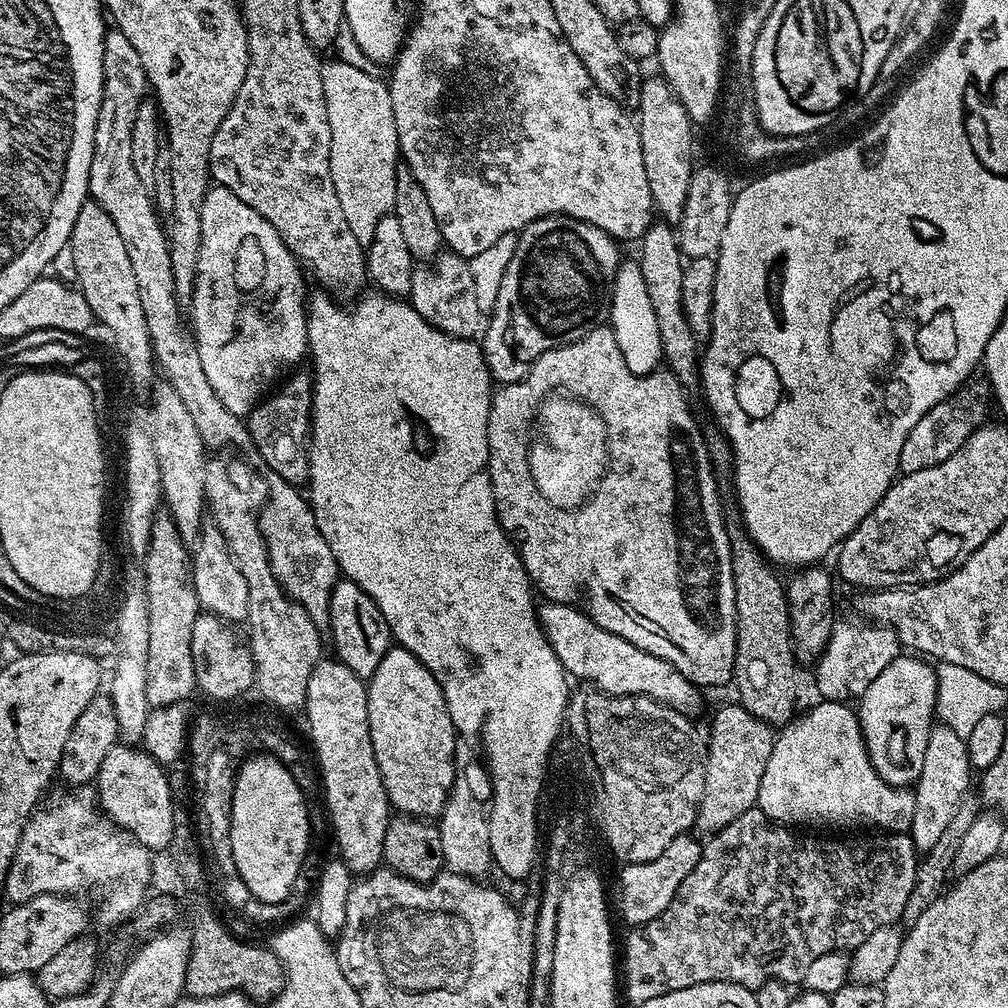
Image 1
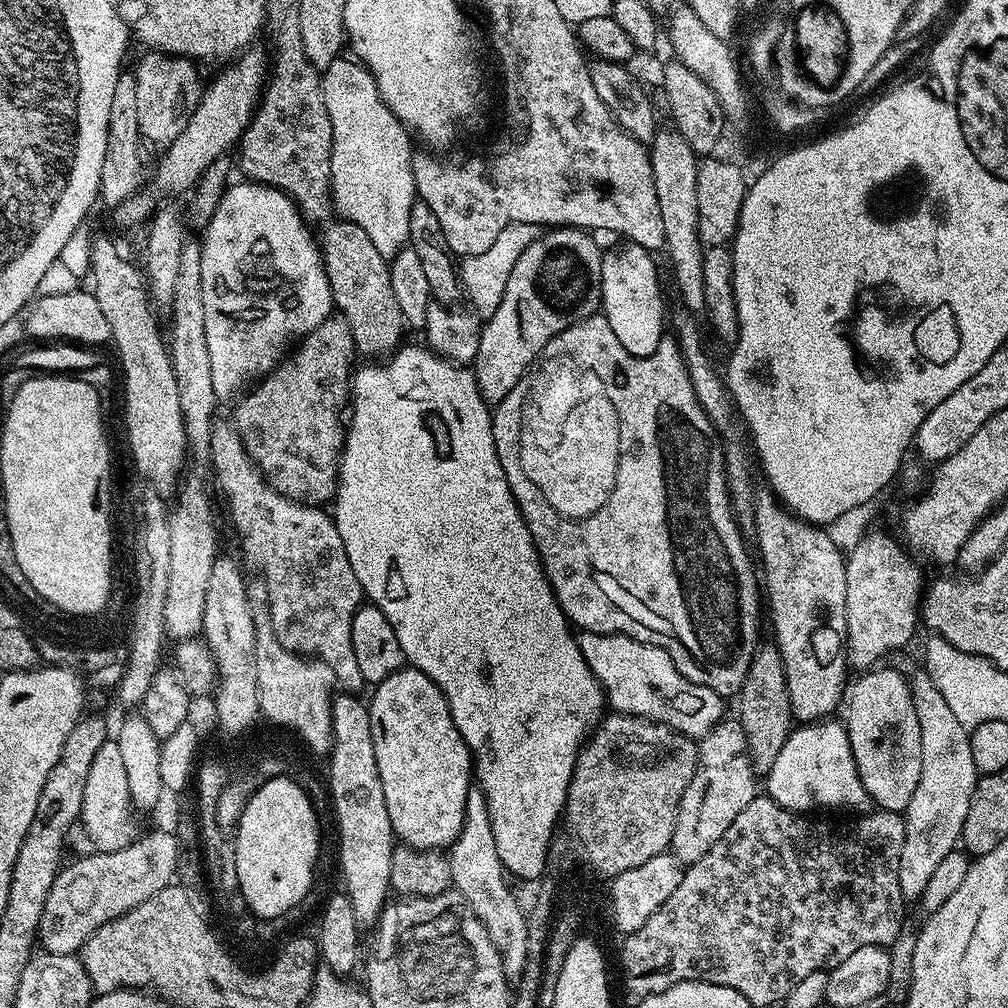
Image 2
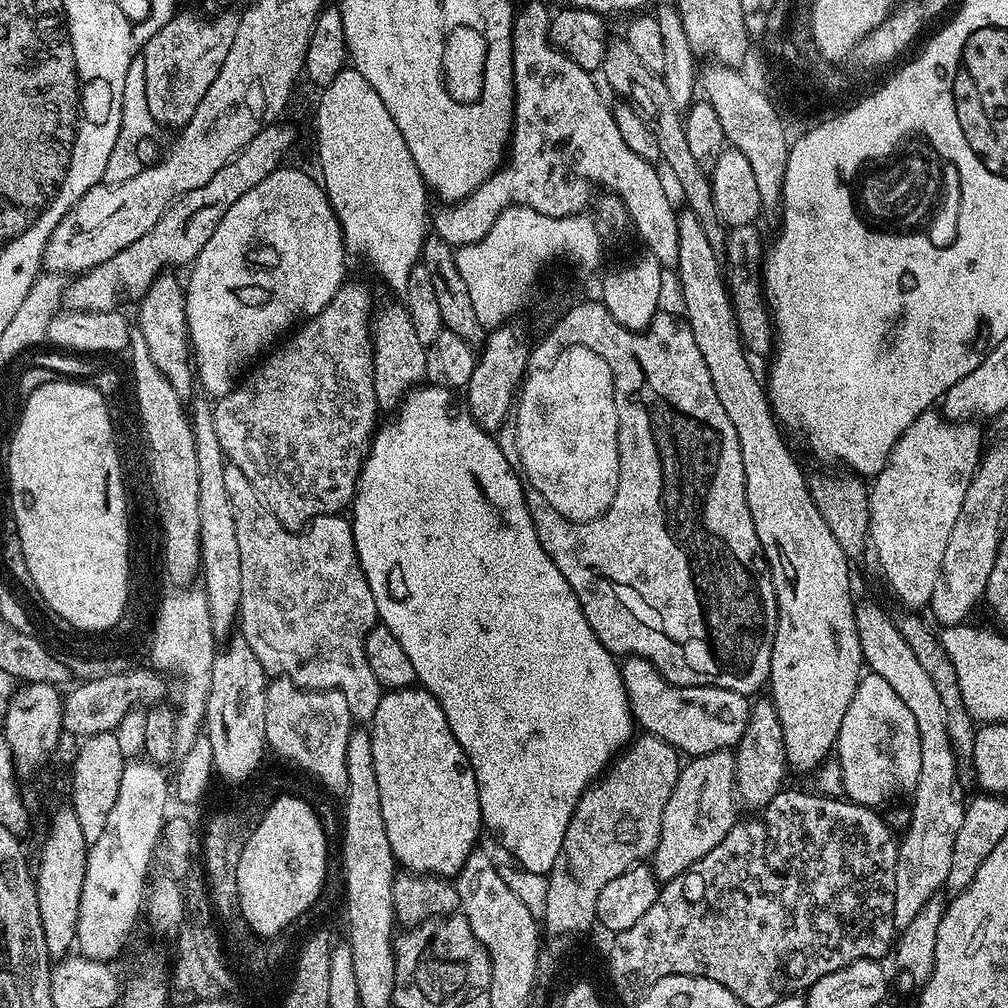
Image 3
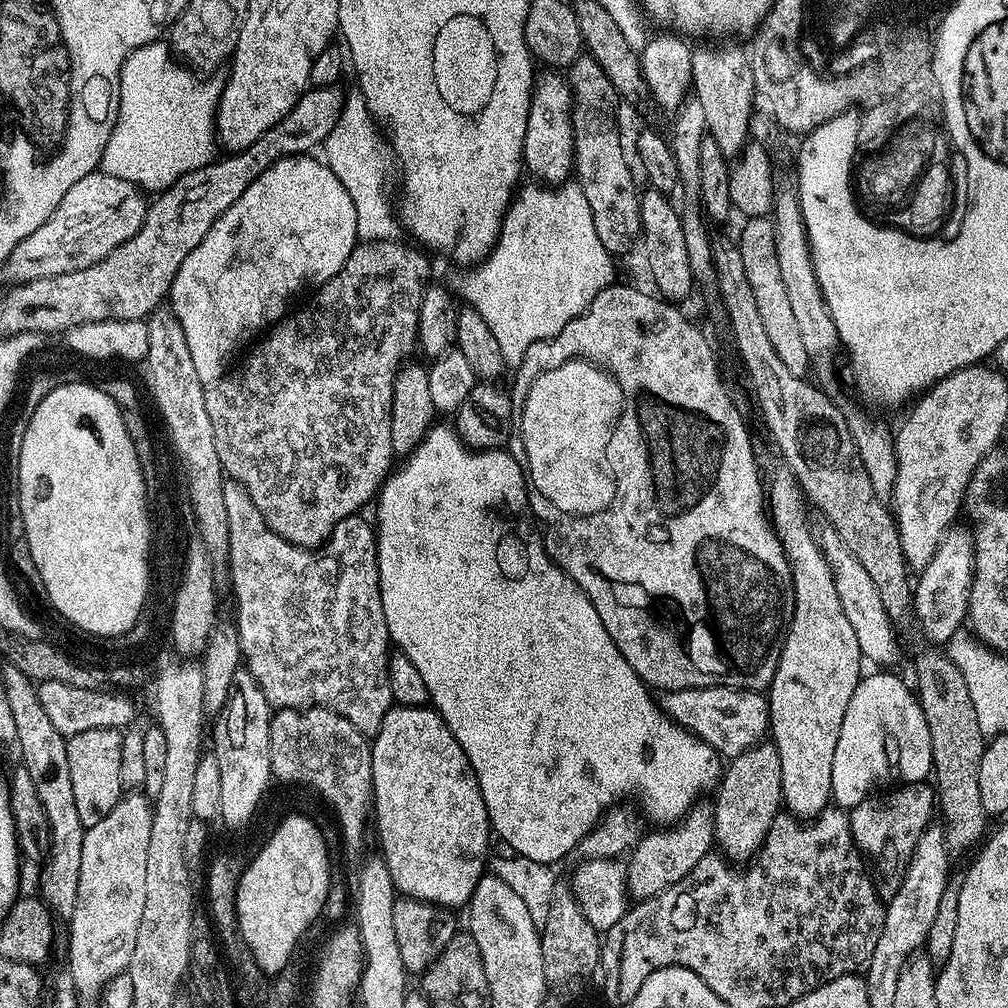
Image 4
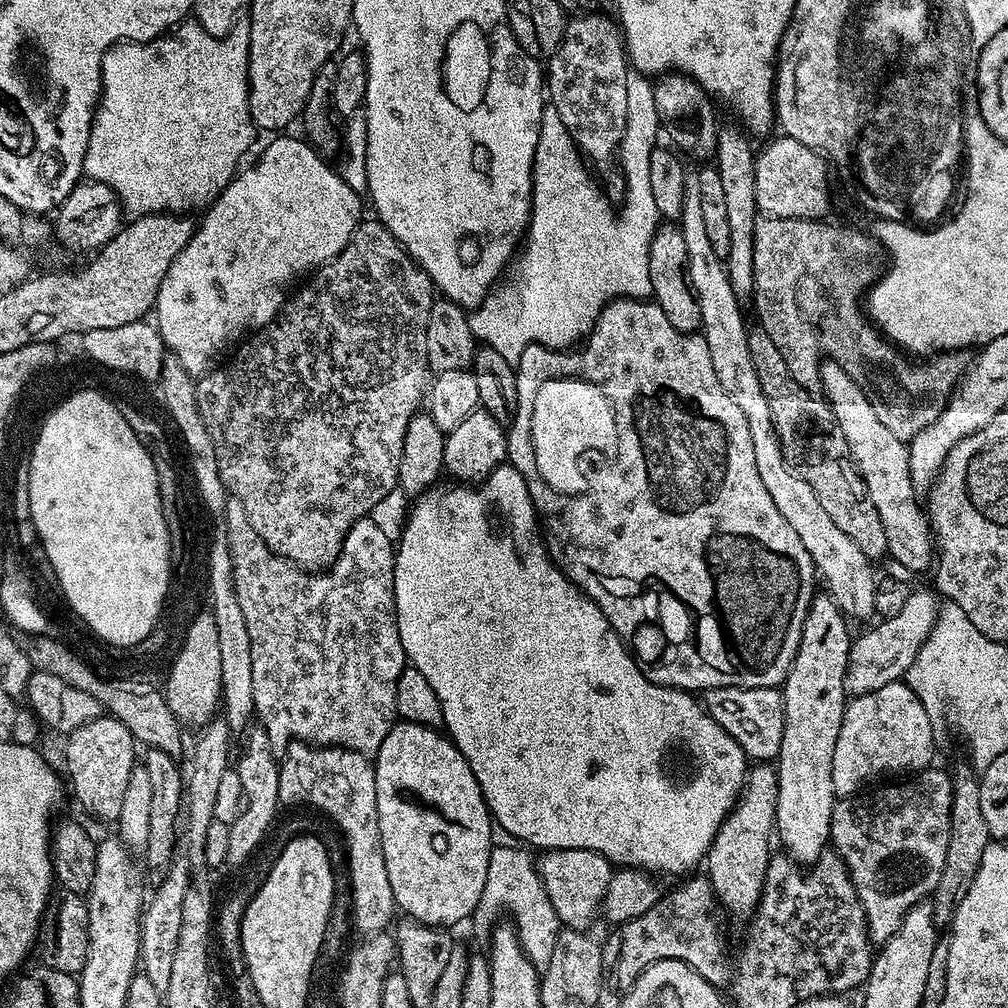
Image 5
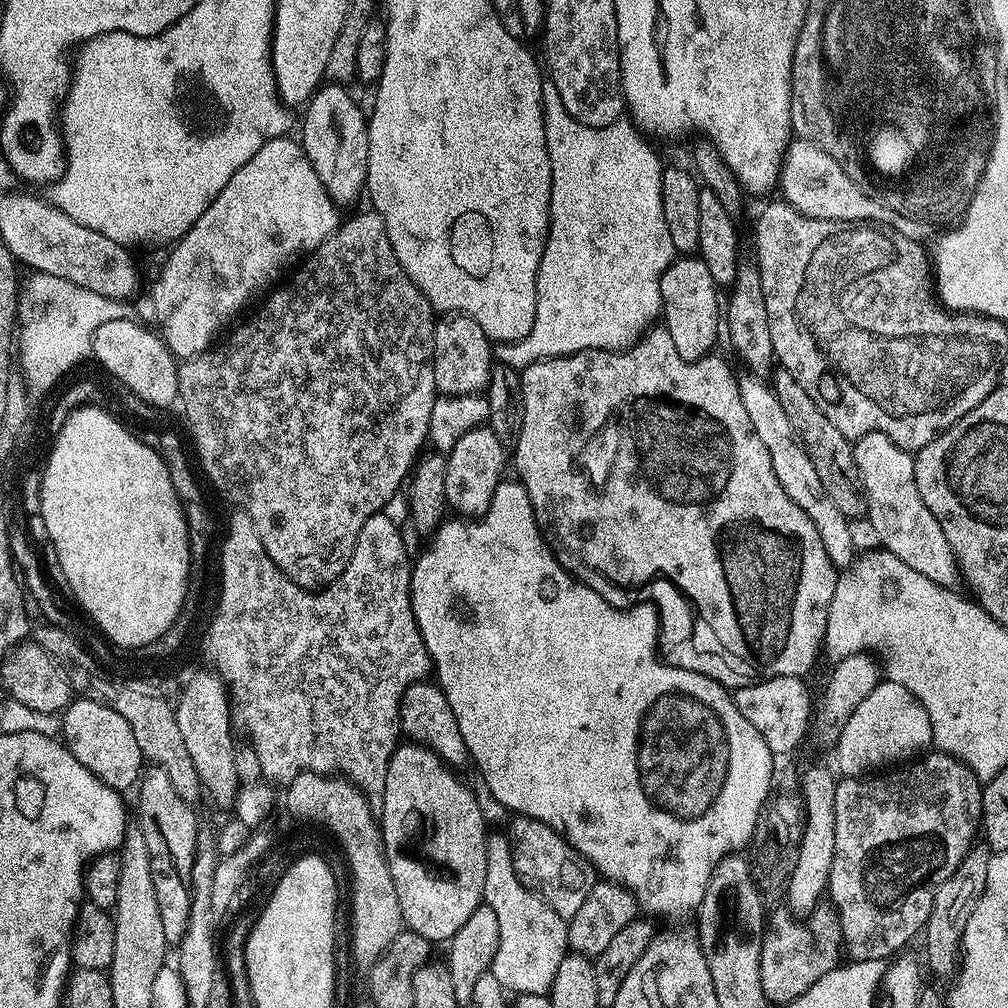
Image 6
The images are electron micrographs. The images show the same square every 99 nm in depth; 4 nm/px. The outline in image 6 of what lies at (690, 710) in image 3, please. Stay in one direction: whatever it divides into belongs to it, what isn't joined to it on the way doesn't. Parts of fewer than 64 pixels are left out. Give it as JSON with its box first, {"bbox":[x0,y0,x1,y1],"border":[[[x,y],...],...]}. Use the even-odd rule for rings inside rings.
{"bbox":[732,676,814,758],"border":[[[783,676],[782,678],[770,678],[750,686],[742,686],[732,692],[732,701],[742,712],[742,718],[758,730],[770,746],[773,757],[780,758],[787,752],[792,752],[804,740],[804,734],[809,733],[810,719],[814,712],[814,696],[808,693],[805,681],[799,676]]]}

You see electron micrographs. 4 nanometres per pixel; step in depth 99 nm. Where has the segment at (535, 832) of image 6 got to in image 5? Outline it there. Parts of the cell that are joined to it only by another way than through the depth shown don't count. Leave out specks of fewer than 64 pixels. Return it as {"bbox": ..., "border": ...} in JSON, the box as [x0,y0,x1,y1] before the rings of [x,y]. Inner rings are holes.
{"bbox":[538,848,614,929],"border":[[[549,848],[538,856],[539,874],[564,928],[591,929],[614,871],[611,860],[585,848]]]}

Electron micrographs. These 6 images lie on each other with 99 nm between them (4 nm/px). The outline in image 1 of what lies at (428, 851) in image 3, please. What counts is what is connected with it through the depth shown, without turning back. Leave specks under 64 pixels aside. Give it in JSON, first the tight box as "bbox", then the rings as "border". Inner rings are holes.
{"bbox":[366,646,458,817],"border":[[[393,646],[366,685],[370,741],[389,805],[405,816],[439,817],[456,777],[458,733],[434,674],[410,650]]]}

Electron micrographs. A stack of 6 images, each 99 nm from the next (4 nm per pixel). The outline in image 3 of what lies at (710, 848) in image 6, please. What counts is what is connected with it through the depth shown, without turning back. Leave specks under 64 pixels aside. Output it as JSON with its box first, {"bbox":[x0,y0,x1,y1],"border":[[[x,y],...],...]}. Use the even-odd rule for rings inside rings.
{"bbox":[350,384,634,875],"border":[[[437,384],[417,386],[404,397],[403,404],[393,415],[397,416],[389,424],[381,423],[377,427],[364,457],[364,464],[360,467],[356,497],[350,505],[356,557],[362,566],[362,574],[366,574],[370,594],[374,594],[379,623],[386,625],[390,634],[398,638],[406,658],[410,658],[414,666],[419,687],[425,688],[442,706],[446,722],[450,722],[450,730],[454,738],[458,738],[474,770],[483,827],[487,831],[489,828],[500,839],[501,846],[513,856],[512,860],[519,867],[545,875],[554,866],[558,850],[562,850],[566,826],[570,826],[570,818],[582,794],[605,775],[608,765],[633,739],[634,721],[617,657],[602,644],[598,634],[594,634],[570,582],[562,578],[562,570],[558,570],[535,536],[534,522],[531,521],[524,497],[526,484],[521,473],[514,467],[513,461],[506,458],[497,437],[482,430],[482,426],[478,426],[478,422],[474,422],[468,413],[467,403],[456,396],[459,395],[453,389],[440,388]]]}

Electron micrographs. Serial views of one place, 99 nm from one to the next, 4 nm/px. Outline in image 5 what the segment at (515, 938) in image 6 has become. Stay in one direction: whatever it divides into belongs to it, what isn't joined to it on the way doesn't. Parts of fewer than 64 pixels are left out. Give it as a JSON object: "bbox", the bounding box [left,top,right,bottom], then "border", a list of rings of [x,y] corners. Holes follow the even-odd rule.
{"bbox":[470,844,562,970],"border":[[[498,844],[493,847],[490,862],[487,863],[486,884],[470,920],[478,930],[484,929],[487,925],[486,930],[500,918],[498,916],[502,910],[510,910],[524,953],[537,969],[542,970],[550,962],[562,925],[540,878],[535,859],[533,856],[531,858],[525,847],[509,845]]]}

